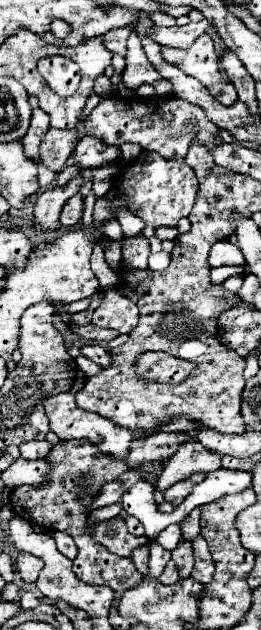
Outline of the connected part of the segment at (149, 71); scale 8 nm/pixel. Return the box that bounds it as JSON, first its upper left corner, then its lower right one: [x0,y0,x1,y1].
[123,31,161,89]

